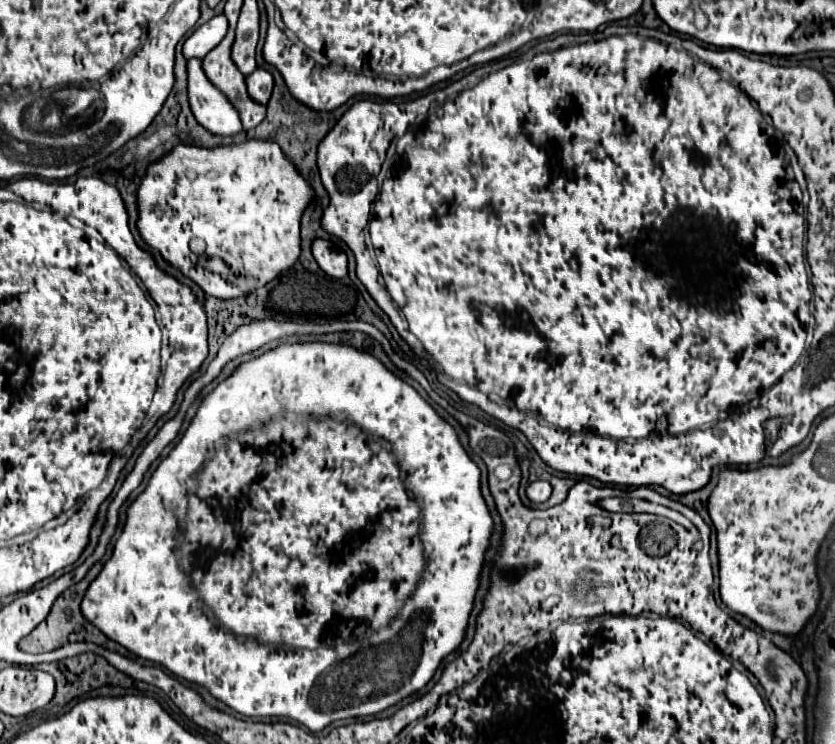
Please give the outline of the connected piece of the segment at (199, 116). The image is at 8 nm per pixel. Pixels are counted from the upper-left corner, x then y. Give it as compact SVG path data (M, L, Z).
M203 59L187 61L189 103L195 119L215 135L235 135L243 129L241 117L223 91L213 87L203 71Z

